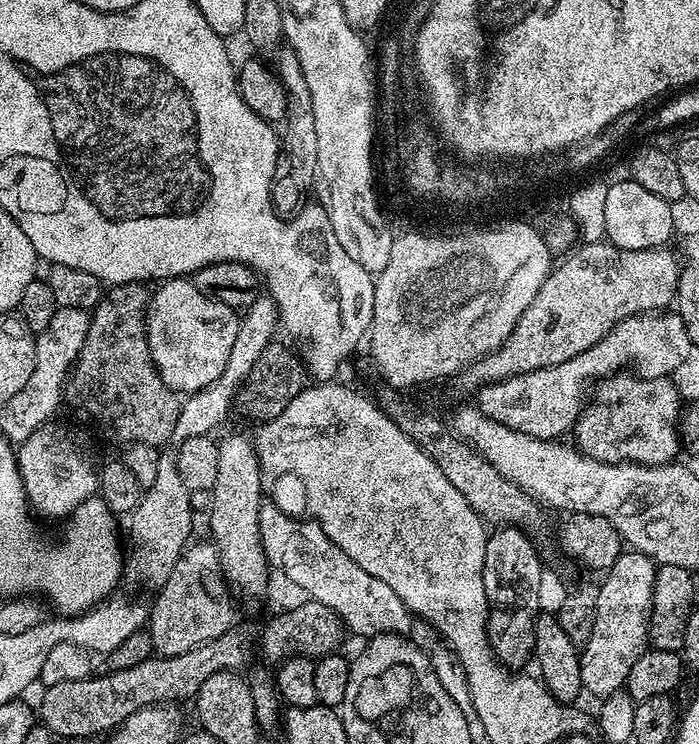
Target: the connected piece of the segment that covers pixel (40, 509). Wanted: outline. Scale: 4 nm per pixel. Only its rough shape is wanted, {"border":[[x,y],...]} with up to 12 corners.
{"border":[[66,425],[15,453],[29,508],[60,522],[97,495],[97,461]]}

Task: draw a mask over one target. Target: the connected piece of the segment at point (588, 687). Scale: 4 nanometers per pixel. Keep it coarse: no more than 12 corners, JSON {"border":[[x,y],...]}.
{"border":[[621,551],[582,645],[584,692],[627,685],[649,651],[658,565]]}

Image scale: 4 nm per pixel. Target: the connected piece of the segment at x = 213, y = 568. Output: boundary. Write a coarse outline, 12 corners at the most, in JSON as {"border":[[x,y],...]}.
{"border":[[211,542],[185,548],[150,604],[161,657],[233,627]]}

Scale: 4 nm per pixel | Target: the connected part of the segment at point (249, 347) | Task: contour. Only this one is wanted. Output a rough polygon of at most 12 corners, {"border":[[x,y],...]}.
{"border":[[257,295],[218,380],[182,403],[175,441],[211,435],[272,342],[276,301]]}

